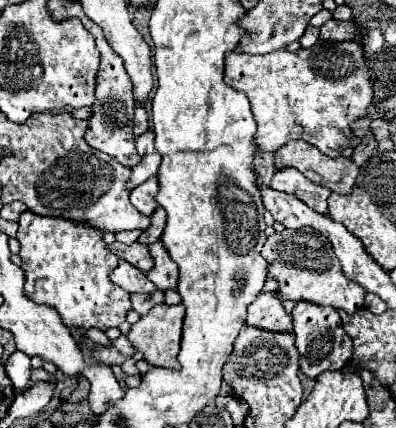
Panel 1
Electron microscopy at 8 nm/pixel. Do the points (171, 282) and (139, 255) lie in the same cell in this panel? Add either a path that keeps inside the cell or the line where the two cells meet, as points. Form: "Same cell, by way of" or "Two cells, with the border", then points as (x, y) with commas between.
Two cells, with the border (146, 273), (148, 273), (148, 271), (151, 271), (152, 267), (154, 266), (154, 260), (151, 256), (149, 247)

